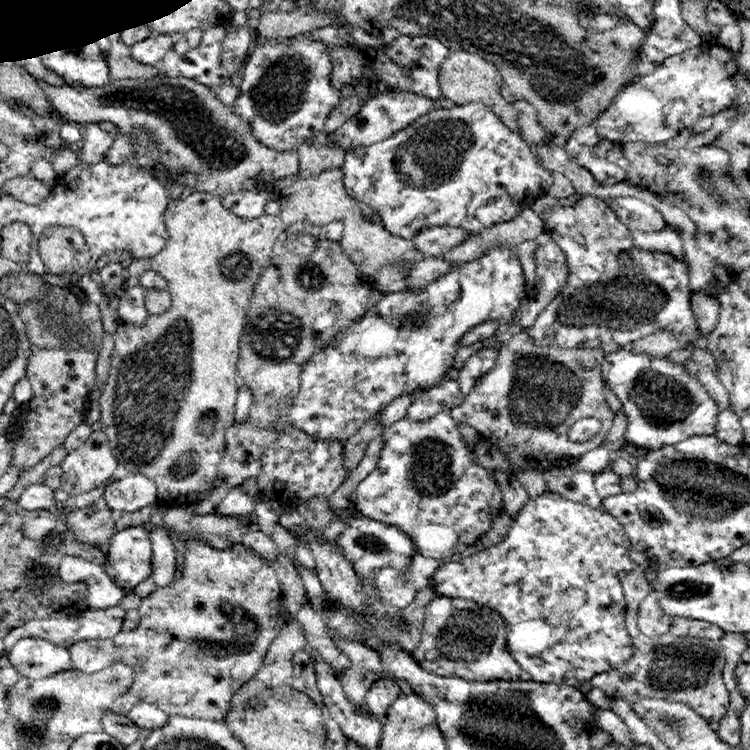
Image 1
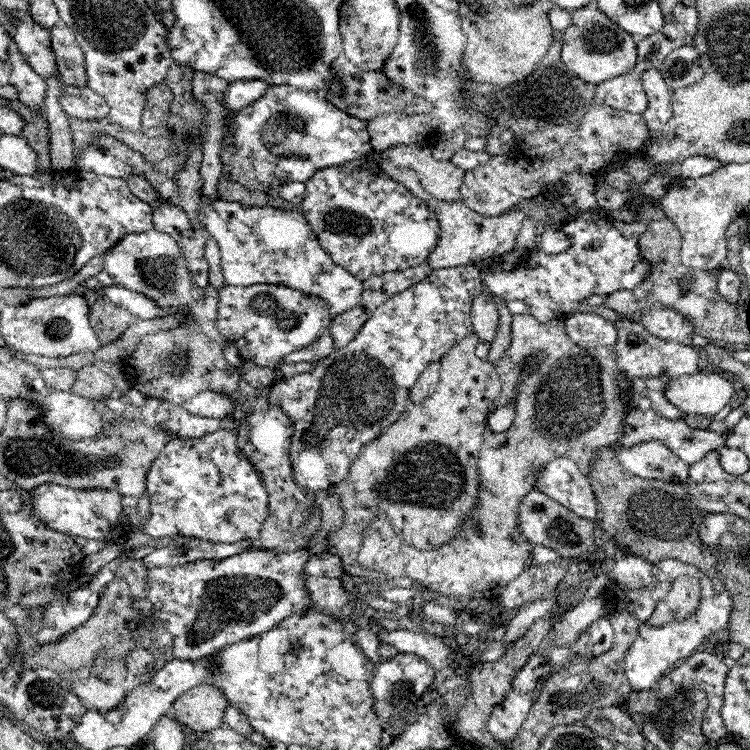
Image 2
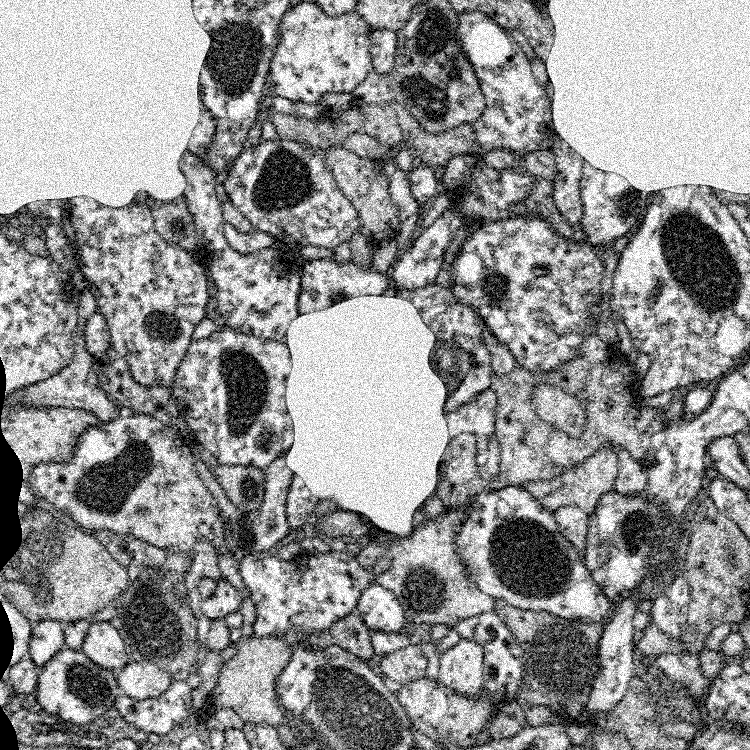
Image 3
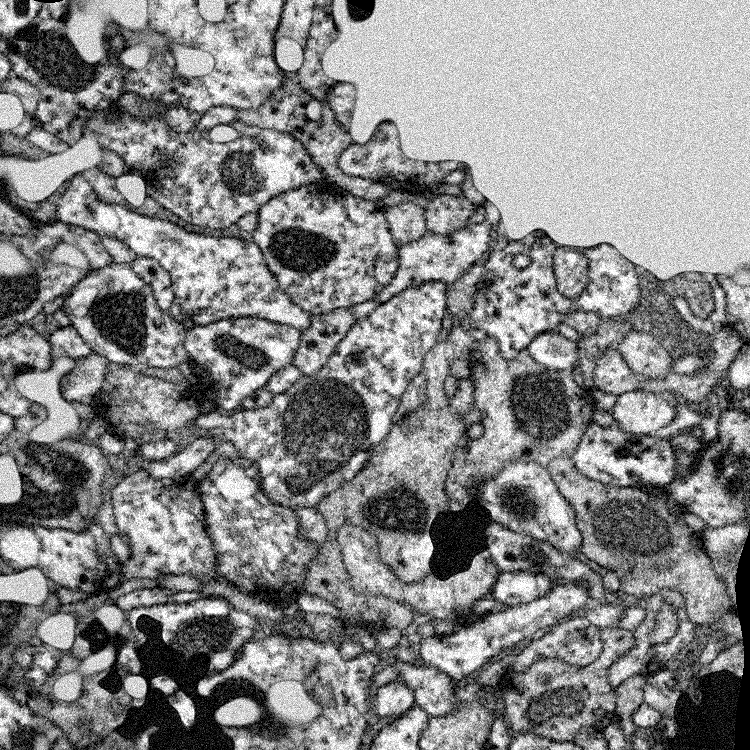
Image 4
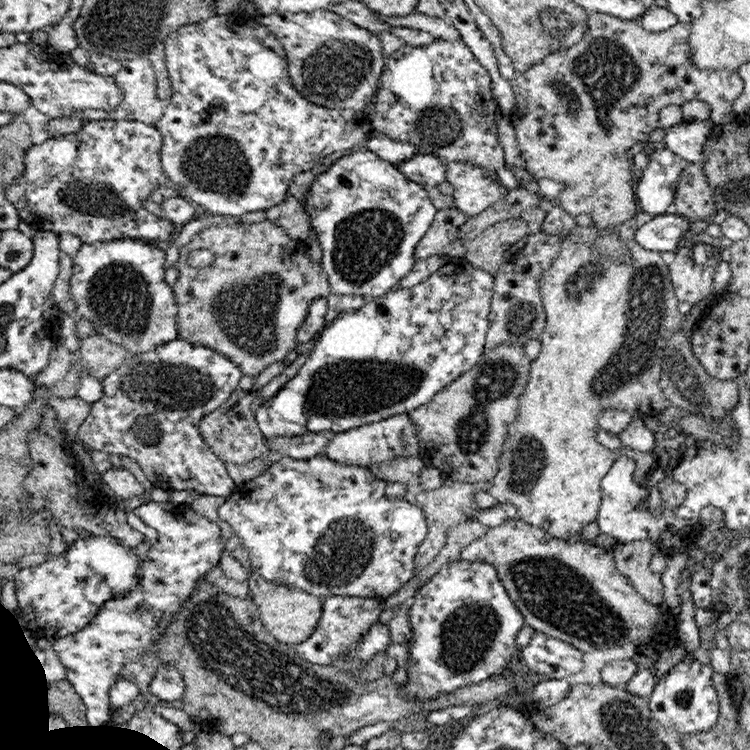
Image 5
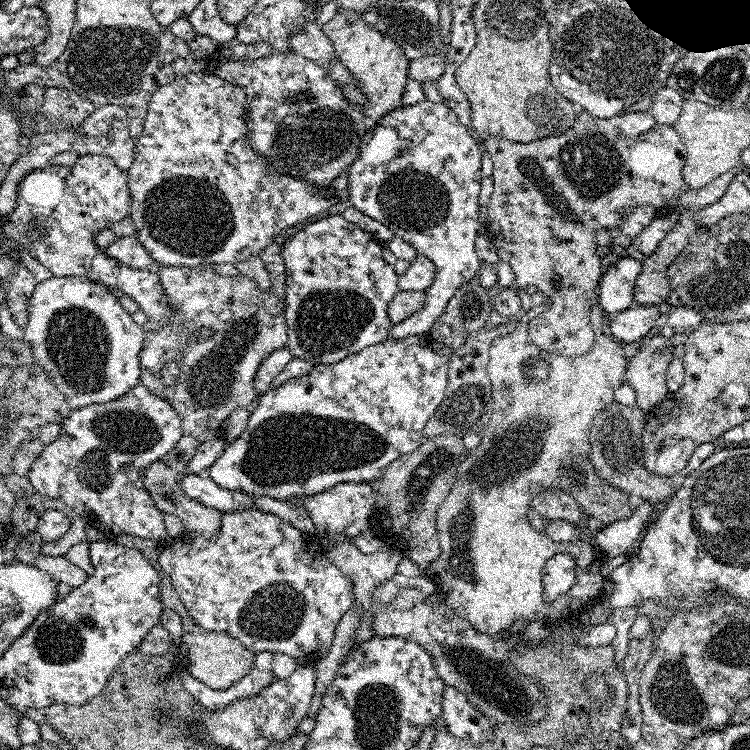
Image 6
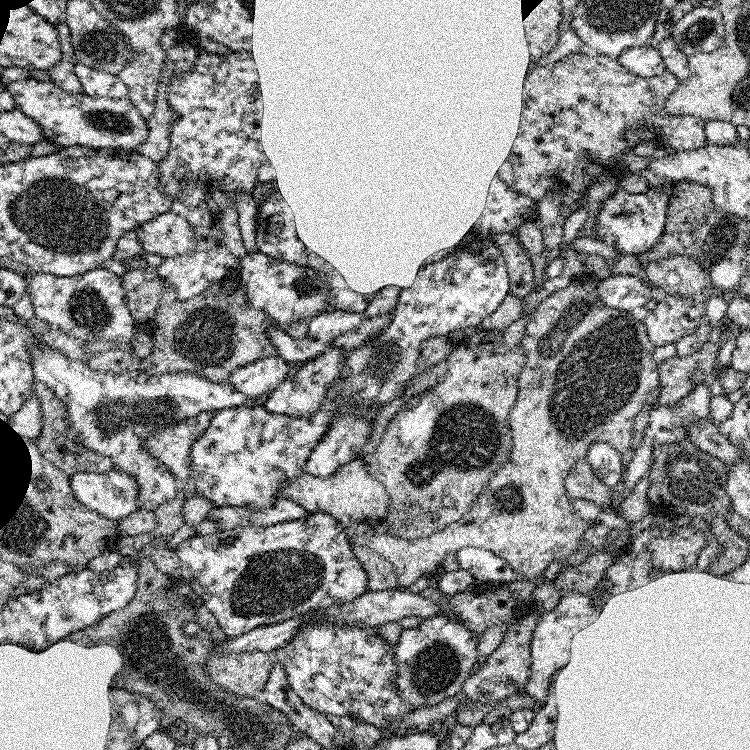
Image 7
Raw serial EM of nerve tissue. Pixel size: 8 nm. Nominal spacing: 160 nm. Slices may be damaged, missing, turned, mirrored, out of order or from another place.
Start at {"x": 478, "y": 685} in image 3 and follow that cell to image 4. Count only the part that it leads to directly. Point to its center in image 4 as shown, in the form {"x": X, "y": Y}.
{"x": 636, "y": 413}

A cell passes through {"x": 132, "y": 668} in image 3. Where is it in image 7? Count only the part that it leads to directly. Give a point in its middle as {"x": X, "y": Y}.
{"x": 645, "y": 62}

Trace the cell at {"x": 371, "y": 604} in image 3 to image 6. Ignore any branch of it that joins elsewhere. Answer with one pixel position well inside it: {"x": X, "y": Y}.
{"x": 630, "y": 326}

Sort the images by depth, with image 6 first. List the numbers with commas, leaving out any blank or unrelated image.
6, 5, 1, 7, 2, 4, 3

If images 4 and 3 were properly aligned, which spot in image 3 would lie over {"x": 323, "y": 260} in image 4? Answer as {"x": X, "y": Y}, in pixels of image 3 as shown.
{"x": 258, "y": 397}

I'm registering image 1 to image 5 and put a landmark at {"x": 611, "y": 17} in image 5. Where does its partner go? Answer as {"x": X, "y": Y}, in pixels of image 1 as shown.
{"x": 194, "y": 708}

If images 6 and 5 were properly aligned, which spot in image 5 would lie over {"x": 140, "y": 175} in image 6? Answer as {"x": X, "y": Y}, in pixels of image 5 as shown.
{"x": 167, "y": 131}

